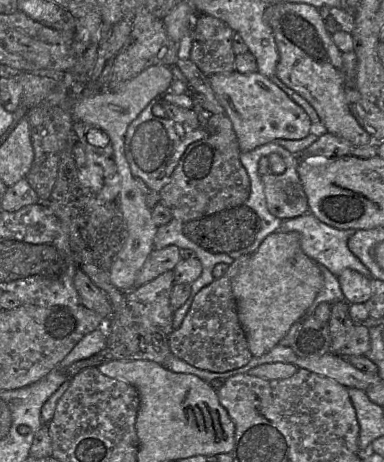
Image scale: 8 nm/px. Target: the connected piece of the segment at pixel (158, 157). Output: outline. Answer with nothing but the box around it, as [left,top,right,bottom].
[125,95,208,190]

